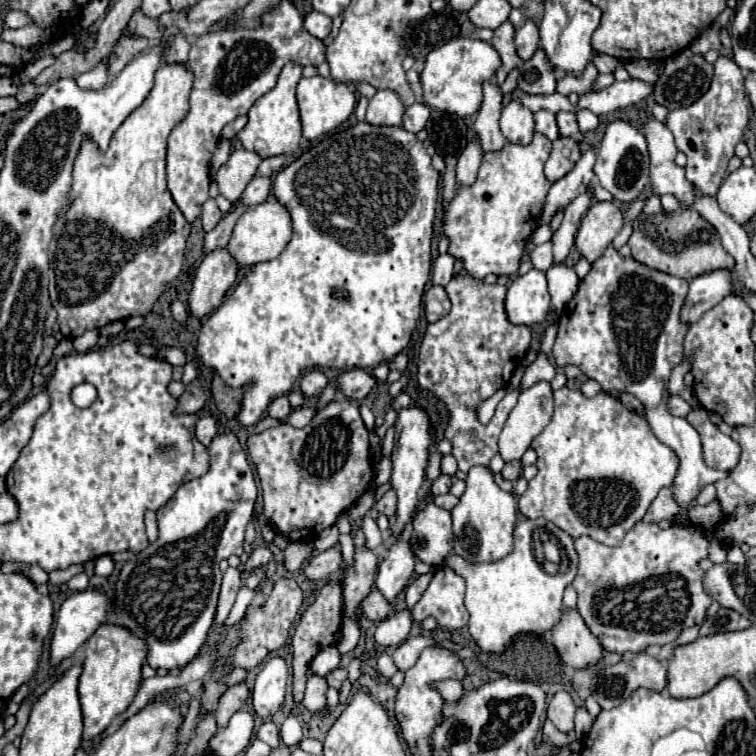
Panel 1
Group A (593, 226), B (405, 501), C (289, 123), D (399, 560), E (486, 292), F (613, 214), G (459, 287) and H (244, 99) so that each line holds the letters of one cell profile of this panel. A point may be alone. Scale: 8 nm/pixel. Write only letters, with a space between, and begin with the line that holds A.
A F
B
C
D
E G
H

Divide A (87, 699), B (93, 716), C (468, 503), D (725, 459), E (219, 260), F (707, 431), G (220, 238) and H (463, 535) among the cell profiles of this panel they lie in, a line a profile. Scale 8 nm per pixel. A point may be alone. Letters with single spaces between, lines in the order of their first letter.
A B
C H
D F
E
G

